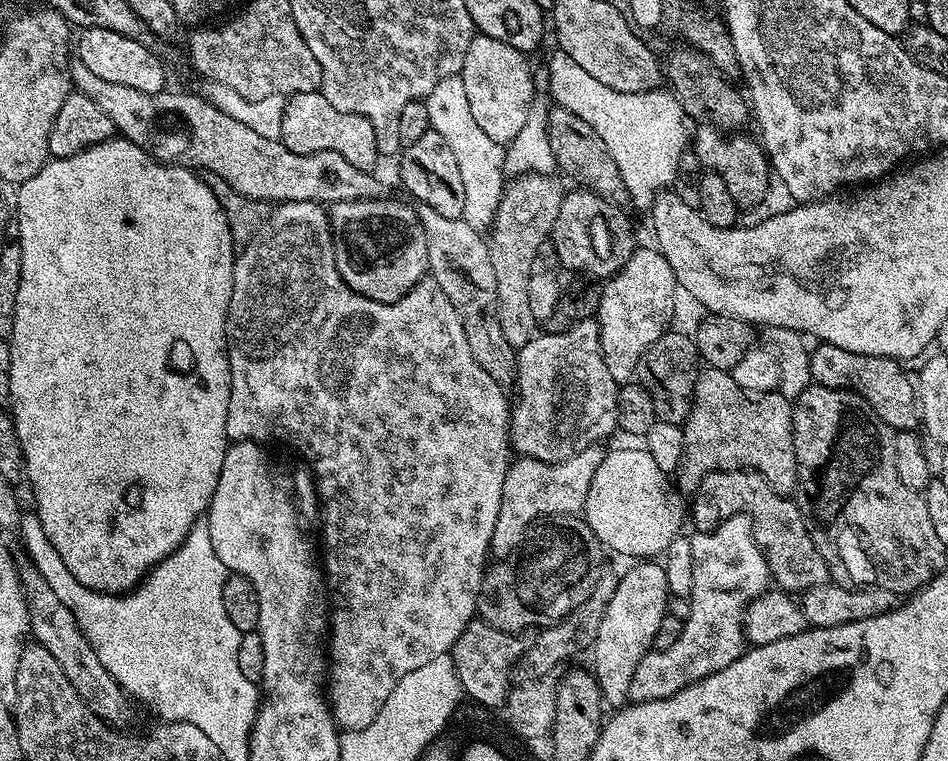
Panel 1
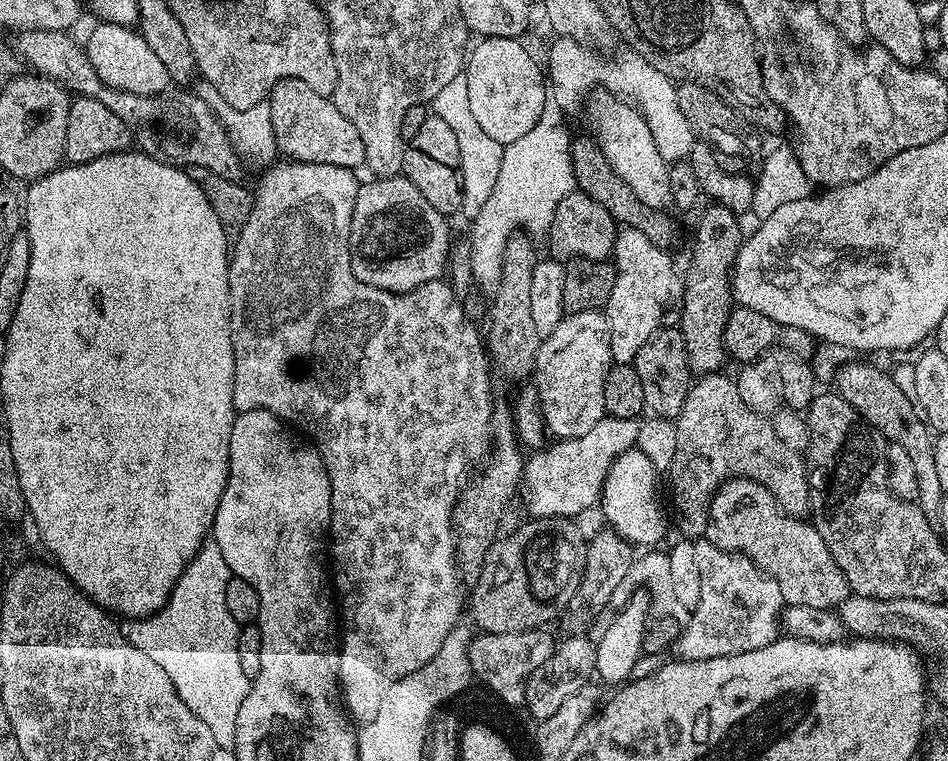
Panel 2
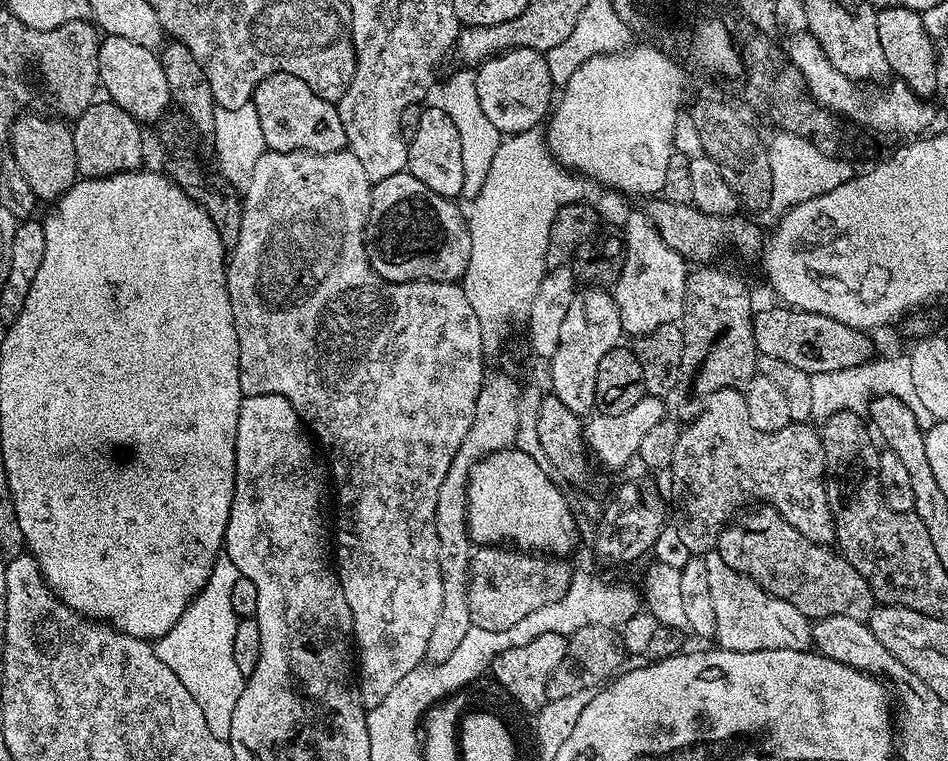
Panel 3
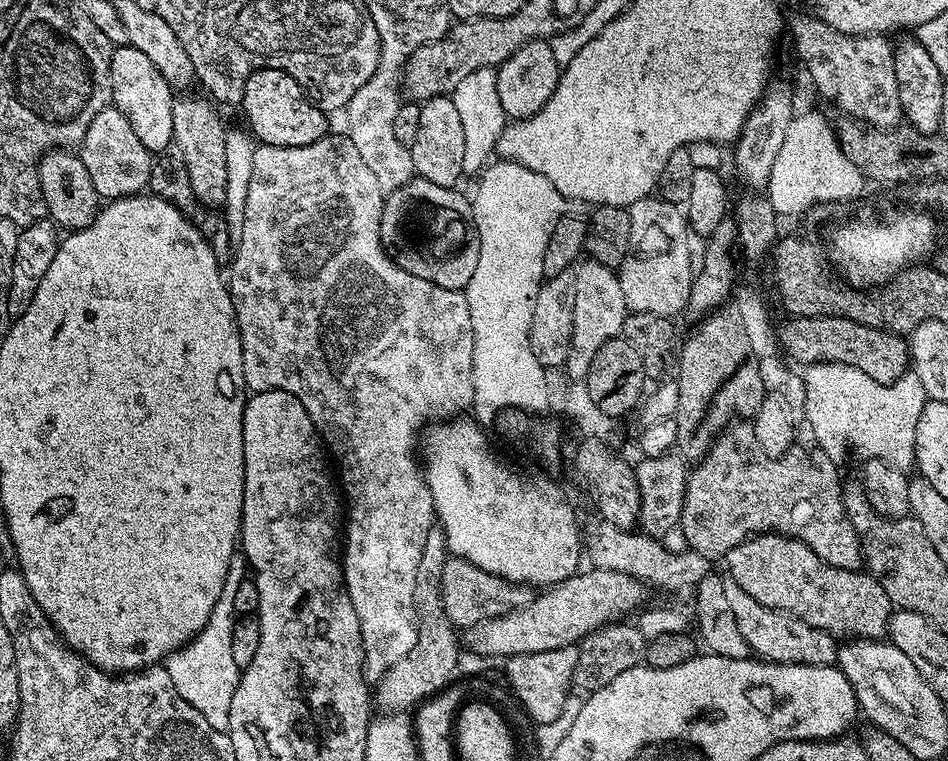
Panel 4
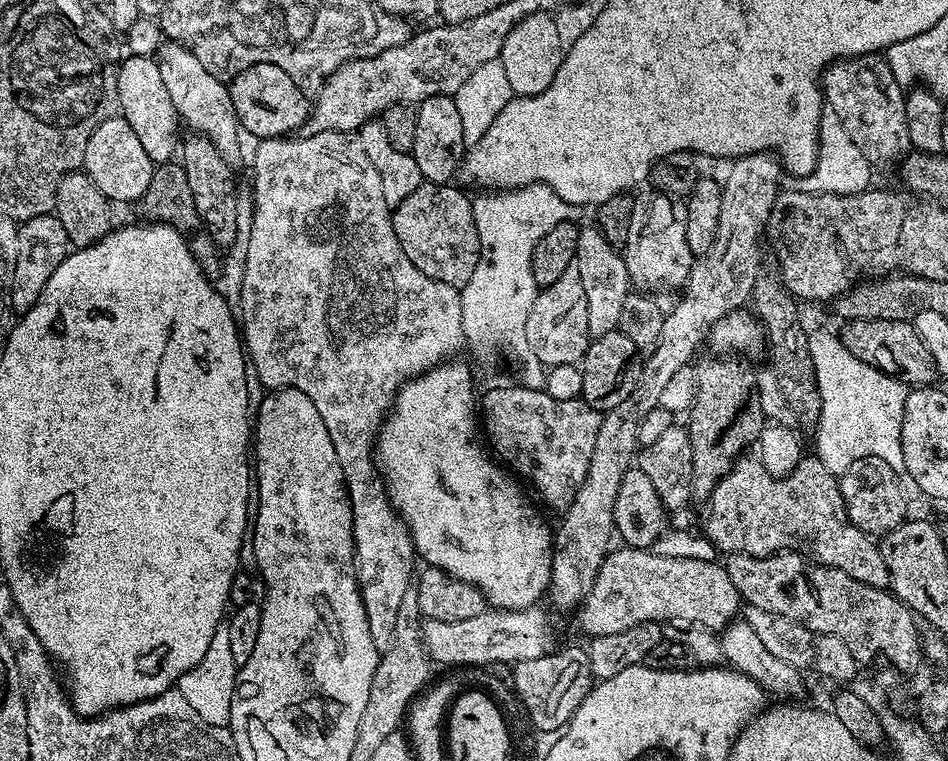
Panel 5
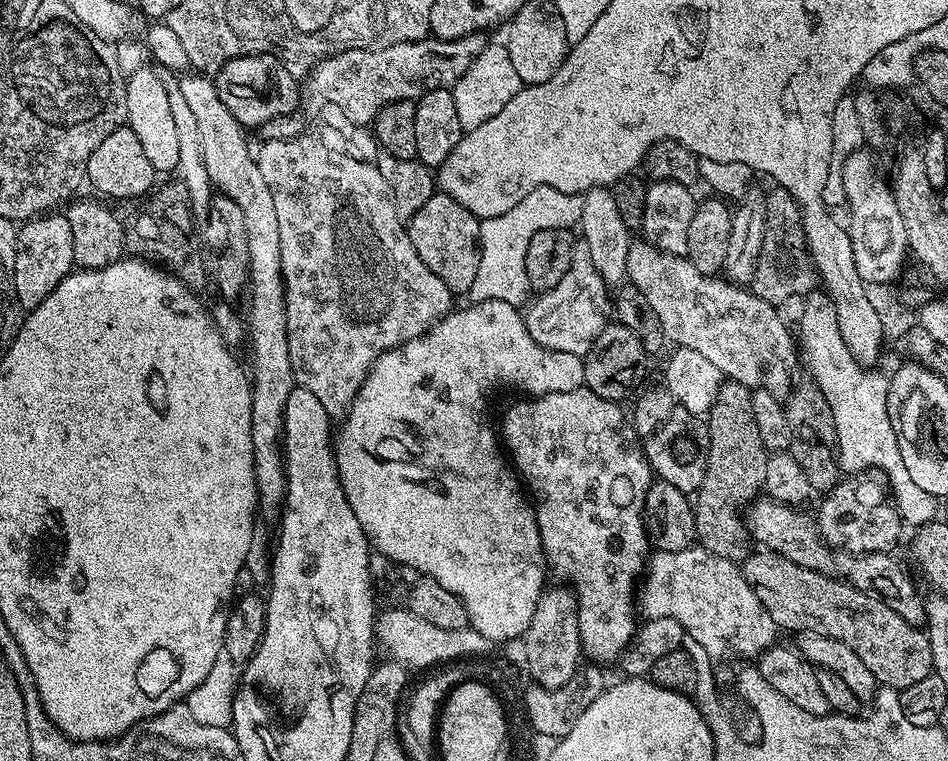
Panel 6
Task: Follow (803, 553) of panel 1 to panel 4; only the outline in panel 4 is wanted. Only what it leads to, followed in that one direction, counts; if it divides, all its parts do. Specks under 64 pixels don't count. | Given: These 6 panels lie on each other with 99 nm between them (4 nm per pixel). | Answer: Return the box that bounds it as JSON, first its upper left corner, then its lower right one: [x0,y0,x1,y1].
[723,532,894,640]

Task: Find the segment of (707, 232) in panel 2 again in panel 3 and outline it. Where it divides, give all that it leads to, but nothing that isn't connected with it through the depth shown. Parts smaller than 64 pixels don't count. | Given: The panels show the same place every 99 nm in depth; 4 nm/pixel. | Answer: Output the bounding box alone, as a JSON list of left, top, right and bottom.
[688,266,758,398]

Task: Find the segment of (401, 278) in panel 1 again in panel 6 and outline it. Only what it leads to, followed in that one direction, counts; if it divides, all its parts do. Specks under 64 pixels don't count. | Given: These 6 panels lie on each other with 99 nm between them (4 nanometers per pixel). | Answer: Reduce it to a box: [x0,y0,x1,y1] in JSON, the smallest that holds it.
[406,191,480,294]

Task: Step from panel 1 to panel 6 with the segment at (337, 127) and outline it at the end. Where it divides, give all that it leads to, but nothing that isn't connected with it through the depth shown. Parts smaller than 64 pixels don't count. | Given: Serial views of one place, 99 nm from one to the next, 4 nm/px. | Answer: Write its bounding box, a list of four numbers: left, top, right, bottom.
[214,52,301,130]

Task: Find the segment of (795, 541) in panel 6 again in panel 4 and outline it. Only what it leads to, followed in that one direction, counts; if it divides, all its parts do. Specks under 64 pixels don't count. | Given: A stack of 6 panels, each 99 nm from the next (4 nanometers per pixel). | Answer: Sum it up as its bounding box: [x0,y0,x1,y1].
[678,422,864,570]

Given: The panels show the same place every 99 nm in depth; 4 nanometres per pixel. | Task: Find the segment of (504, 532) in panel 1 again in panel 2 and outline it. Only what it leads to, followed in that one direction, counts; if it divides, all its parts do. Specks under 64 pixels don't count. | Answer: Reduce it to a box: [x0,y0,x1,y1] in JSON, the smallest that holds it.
[522,415,640,518]

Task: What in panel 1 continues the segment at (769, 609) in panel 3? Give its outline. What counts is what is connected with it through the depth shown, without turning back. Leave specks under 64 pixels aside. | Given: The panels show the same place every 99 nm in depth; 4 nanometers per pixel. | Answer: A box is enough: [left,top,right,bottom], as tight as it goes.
[628,515,770,704]

